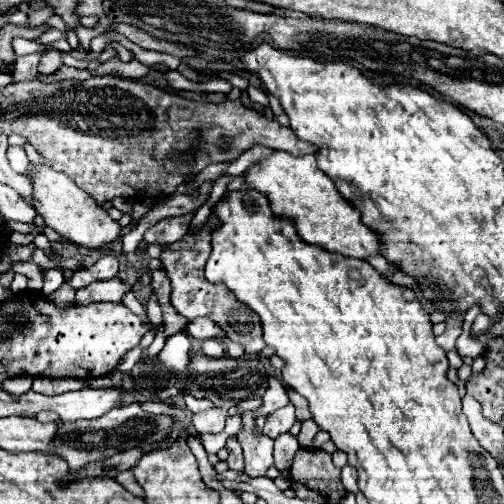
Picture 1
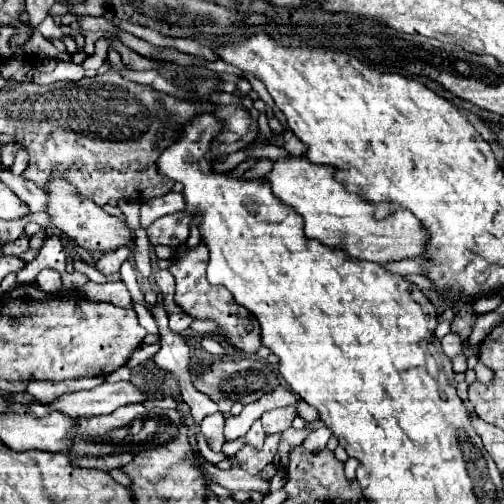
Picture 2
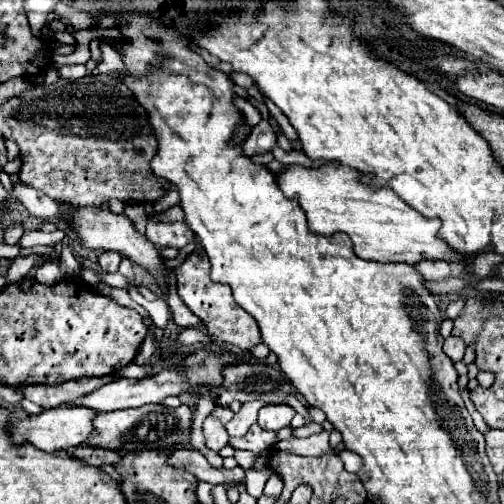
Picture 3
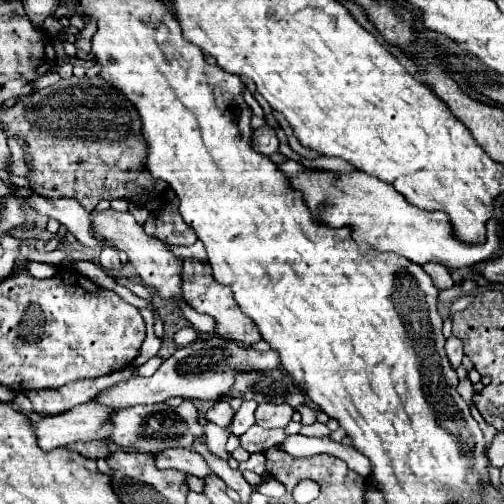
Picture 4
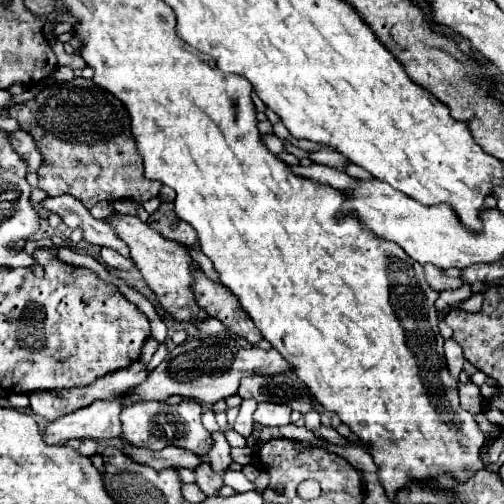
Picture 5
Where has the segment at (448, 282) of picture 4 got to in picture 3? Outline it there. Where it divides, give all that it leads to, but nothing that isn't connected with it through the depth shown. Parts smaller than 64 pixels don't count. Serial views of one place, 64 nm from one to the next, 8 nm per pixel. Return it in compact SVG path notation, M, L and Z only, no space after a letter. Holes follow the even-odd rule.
M422 260L420 264L416 264L416 268L420 270L420 274L426 276L426 280L446 280L446 278L450 278L450 266L446 262Z

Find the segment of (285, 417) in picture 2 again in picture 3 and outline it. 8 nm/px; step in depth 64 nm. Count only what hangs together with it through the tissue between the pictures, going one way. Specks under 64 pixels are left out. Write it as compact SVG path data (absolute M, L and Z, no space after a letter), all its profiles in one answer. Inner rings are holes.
M266 404L258 412L258 424L264 430L280 430L290 424L294 414L294 408L290 408L288 404Z

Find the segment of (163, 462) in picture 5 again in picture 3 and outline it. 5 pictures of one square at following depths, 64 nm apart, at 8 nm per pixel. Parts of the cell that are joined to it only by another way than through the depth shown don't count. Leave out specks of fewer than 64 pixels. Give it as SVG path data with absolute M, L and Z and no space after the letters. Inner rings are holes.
M178 448L168 454L166 460L174 468L184 468L186 472L192 472L198 480L210 482L210 484L234 484L234 482L244 482L244 470L236 466L234 470L216 470L208 464L208 460L192 450L192 448Z

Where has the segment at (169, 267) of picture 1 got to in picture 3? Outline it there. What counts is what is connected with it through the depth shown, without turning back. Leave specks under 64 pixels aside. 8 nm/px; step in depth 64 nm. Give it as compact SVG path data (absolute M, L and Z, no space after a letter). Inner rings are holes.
M192 252L190 256L186 256L186 260L176 268L176 278L178 278L178 294L184 300L184 304L204 320L206 330L210 332L210 336L234 344L240 350L252 350L262 338L260 338L260 330L256 320L252 320L252 316L248 316L248 312L244 312L232 298L232 290L224 284L216 284L210 280L210 264L208 264L208 256L200 254L200 252Z

